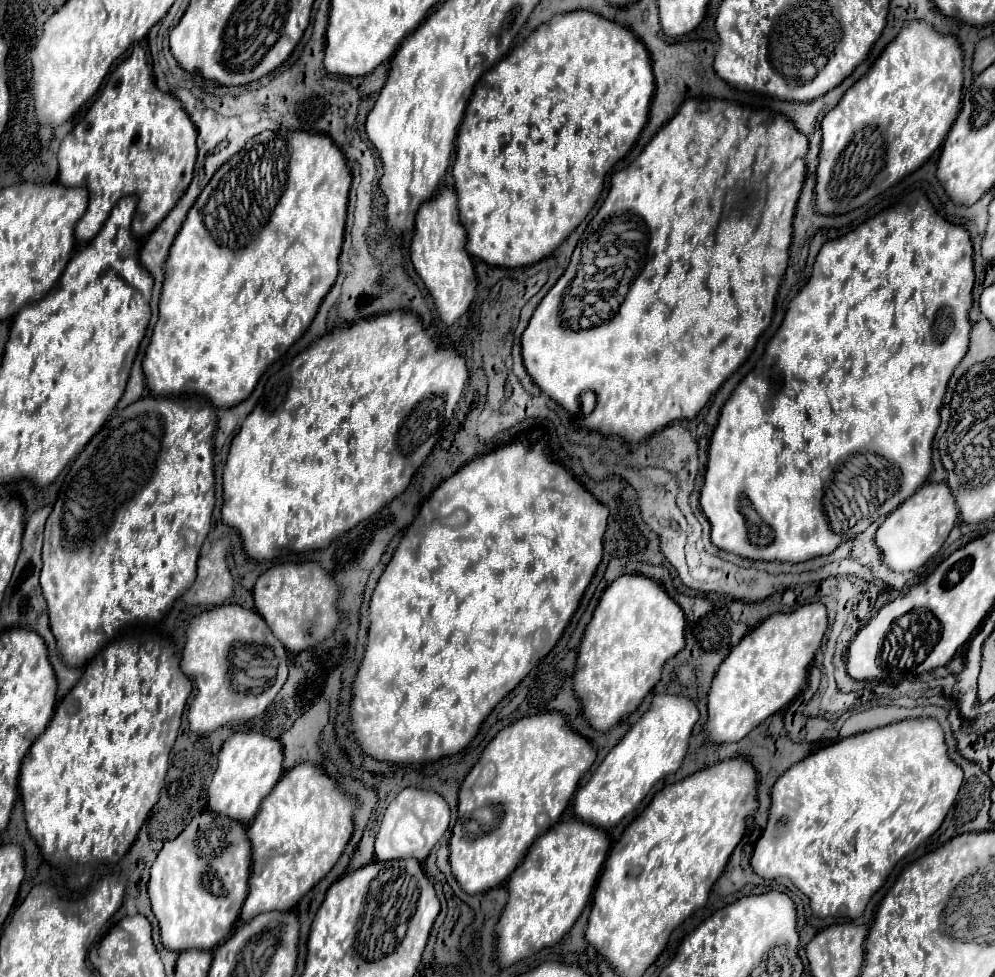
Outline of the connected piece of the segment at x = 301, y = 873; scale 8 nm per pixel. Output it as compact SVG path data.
M301 762L277 782L263 800L247 836L251 842L249 896L241 908L241 922L261 912L293 910L297 902L337 864L353 834L355 802L321 768Z

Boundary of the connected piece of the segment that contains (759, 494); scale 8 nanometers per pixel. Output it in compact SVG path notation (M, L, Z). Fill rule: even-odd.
M914 191L897 204L895 208L869 218L865 224L855 228L853 232L825 242L815 258L811 278L799 290L799 294L789 302L785 320L777 334L767 344L767 352L763 356L763 372L755 372L739 382L731 398L725 402L719 422L713 430L707 458L705 482L701 488L701 508L711 522L711 540L717 548L733 552L751 560L779 560L779 562L805 562L817 556L831 554L845 538L835 534L829 526L825 526L825 514L821 514L821 494L829 474L847 468L853 476L857 488L863 488L863 510L879 512L879 518L887 516L899 504L903 504L931 474L931 442L939 428L939 408L943 394L947 390L947 382L953 370L959 366L965 350L969 346L969 308L971 308L971 290L975 284L973 274L973 246L969 232L963 226L949 224L943 220L933 208L929 200L920 191ZM741 498L749 498L751 506L757 510L755 518L747 518L741 512ZM797 530L813 530L813 534L797 534Z

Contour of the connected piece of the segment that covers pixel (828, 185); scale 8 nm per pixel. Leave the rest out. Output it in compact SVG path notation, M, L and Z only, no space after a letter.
M911 20L899 36L883 50L871 70L855 82L839 104L823 118L823 144L817 166L815 208L821 214L847 214L881 192L889 190L903 176L915 172L937 152L953 126L961 108L963 90L963 52L949 34L939 34L933 26Z

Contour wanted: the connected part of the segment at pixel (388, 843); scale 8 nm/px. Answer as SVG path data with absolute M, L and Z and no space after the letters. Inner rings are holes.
M419 788L401 790L395 800L387 806L379 834L375 838L375 858L377 860L399 860L399 858L417 858L425 862L433 846L441 840L449 826L449 804L437 794Z

